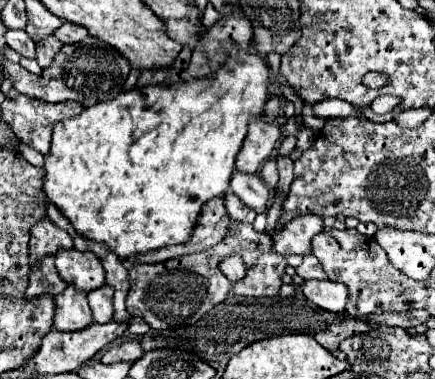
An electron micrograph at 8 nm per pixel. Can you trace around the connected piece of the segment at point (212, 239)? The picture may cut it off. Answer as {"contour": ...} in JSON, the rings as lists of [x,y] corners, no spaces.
{"contour":[[[215,196],[209,202],[205,202],[203,212],[201,212],[201,222],[195,226],[189,242],[179,244],[179,246],[169,246],[163,250],[155,250],[155,254],[143,254],[143,258],[129,258],[127,268],[135,264],[155,264],[155,262],[165,262],[165,260],[183,256],[183,254],[203,252],[219,244],[225,238],[229,224],[231,220],[225,208],[225,196]]]}

